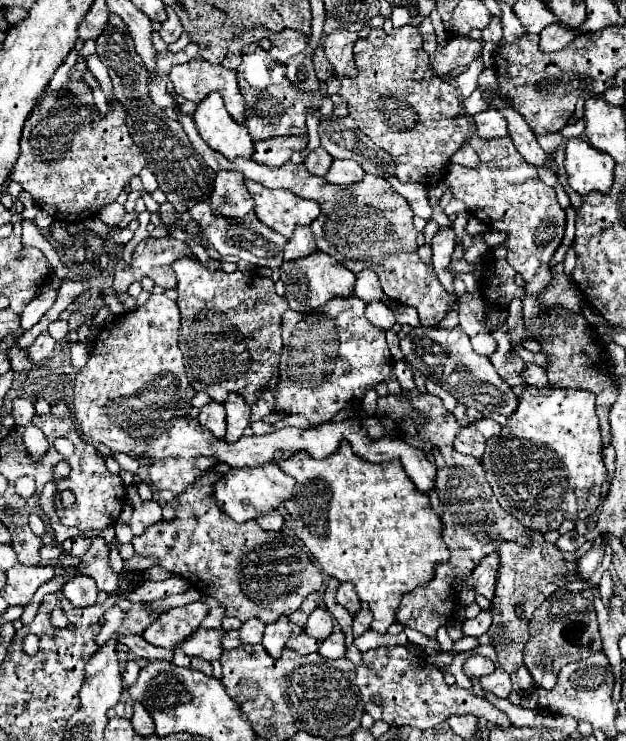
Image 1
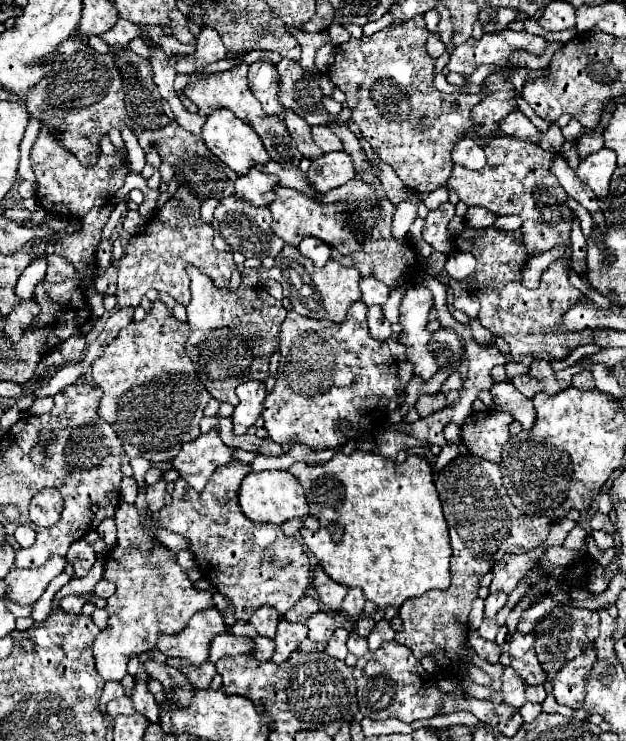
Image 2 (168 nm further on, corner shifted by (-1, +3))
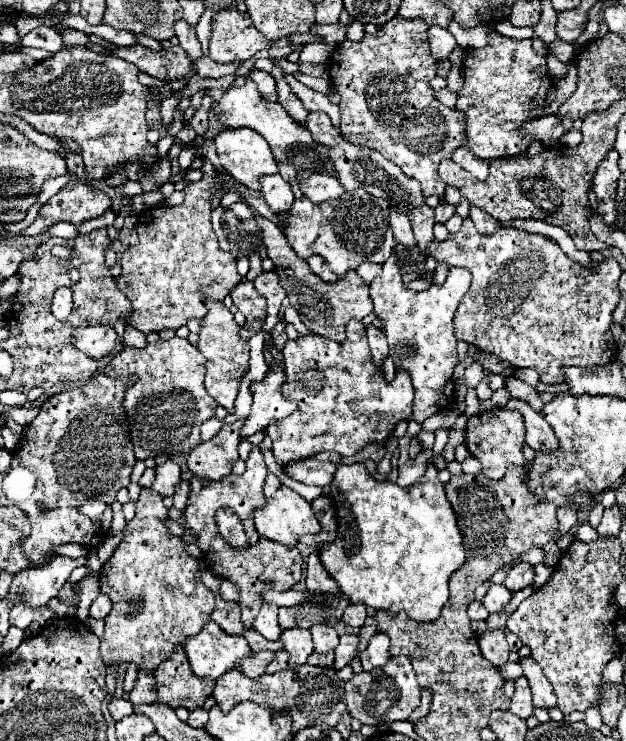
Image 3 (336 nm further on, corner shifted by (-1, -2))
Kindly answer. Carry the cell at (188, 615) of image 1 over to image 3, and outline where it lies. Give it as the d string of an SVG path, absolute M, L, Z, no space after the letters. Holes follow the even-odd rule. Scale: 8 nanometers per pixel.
M209 620L197 636L189 636L183 644L187 660L195 676L219 678L237 662L251 654L243 636L225 634L213 620Z

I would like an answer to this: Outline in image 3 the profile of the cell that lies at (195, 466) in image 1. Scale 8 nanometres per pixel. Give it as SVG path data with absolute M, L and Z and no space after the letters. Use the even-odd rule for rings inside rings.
M243 420L225 424L211 440L195 446L187 456L189 472L203 482L215 482L229 476L231 466L239 458L237 444L241 440L239 436L241 426Z

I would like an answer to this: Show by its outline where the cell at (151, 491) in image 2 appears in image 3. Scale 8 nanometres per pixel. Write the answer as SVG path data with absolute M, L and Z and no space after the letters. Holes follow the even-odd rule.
M167 460L165 464L157 466L155 470L157 470L157 476L155 476L155 482L153 482L151 490L157 492L163 498L165 496L173 496L175 484L181 480L181 468L179 468L179 464Z

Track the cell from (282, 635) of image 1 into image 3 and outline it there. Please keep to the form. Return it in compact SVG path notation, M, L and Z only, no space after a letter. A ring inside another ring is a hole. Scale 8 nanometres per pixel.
M291 628L281 632L281 642L285 650L291 654L289 666L295 664L305 664L307 656L313 652L313 642L311 642L311 632L303 628Z

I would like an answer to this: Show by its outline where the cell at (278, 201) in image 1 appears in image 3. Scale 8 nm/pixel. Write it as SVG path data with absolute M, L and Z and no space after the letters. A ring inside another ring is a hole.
M363 188L343 192L337 200L323 204L313 204L309 198L301 196L293 202L291 210L287 210L283 234L299 258L319 254L337 276L343 276L347 270L355 270L361 262L383 264L391 254L395 240L389 226L387 206L389 204L383 204L383 200L375 200L375 196L363 192Z

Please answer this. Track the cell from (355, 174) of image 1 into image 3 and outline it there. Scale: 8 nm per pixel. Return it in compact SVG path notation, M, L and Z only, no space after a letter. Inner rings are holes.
M317 172L317 174L309 176L307 180L301 180L299 188L315 204L335 200L345 192L343 184L339 182L339 178L335 174L323 174L323 172Z

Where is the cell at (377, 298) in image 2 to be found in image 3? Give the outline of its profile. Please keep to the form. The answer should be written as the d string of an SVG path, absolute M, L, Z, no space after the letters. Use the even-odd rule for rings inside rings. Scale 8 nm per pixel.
M395 249L383 264L383 274L369 284L369 296L373 300L375 314L383 322L383 332L389 340L389 354L395 360L395 366L407 370L413 380L413 420L417 422L423 422L425 418L455 404L455 386L451 376L459 358L457 338L453 334L453 314L469 284L471 272L467 268L451 268L443 286L431 284L431 288L425 292L413 292L401 282L399 257Z

